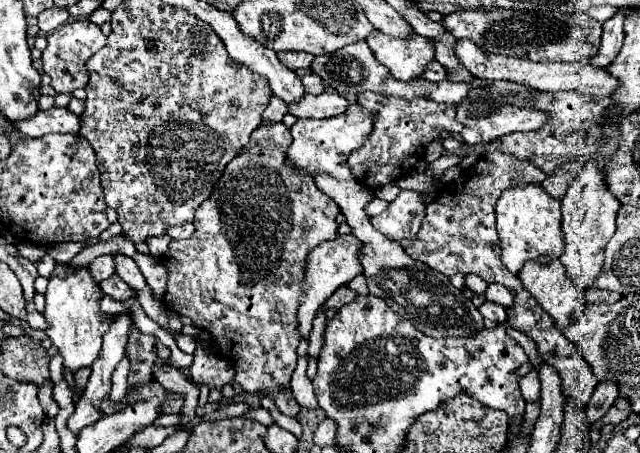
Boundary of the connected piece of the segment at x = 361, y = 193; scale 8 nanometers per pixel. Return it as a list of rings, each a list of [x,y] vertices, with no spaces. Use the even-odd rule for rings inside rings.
[[[313,176],[313,180],[317,188],[321,188],[321,192],[325,192],[329,198],[335,200],[335,204],[345,214],[347,224],[351,226],[351,234],[355,234],[357,240],[361,242],[359,260],[361,260],[363,276],[367,278],[367,286],[371,294],[385,300],[385,304],[391,306],[399,316],[403,316],[405,320],[415,324],[415,328],[419,328],[423,334],[433,338],[473,336],[477,330],[483,328],[483,316],[479,314],[479,310],[459,288],[451,286],[447,276],[427,268],[427,264],[419,260],[413,260],[411,256],[403,252],[401,244],[387,240],[381,232],[377,232],[371,226],[365,206],[375,198],[373,192],[365,190],[355,180],[341,182],[341,180],[335,180],[333,176]]]

